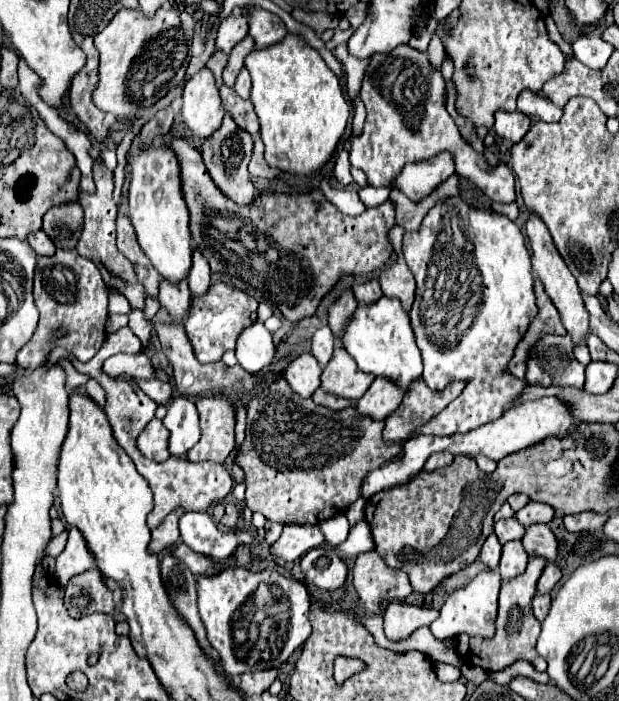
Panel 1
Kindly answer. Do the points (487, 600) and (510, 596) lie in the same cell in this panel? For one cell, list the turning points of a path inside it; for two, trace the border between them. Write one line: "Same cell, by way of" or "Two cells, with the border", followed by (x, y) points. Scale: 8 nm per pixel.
Two cells, with the border (467, 635), (481, 636), (484, 638), (494, 637), (496, 631), (495, 621), (498, 613), (498, 596), (500, 593), (502, 581)

